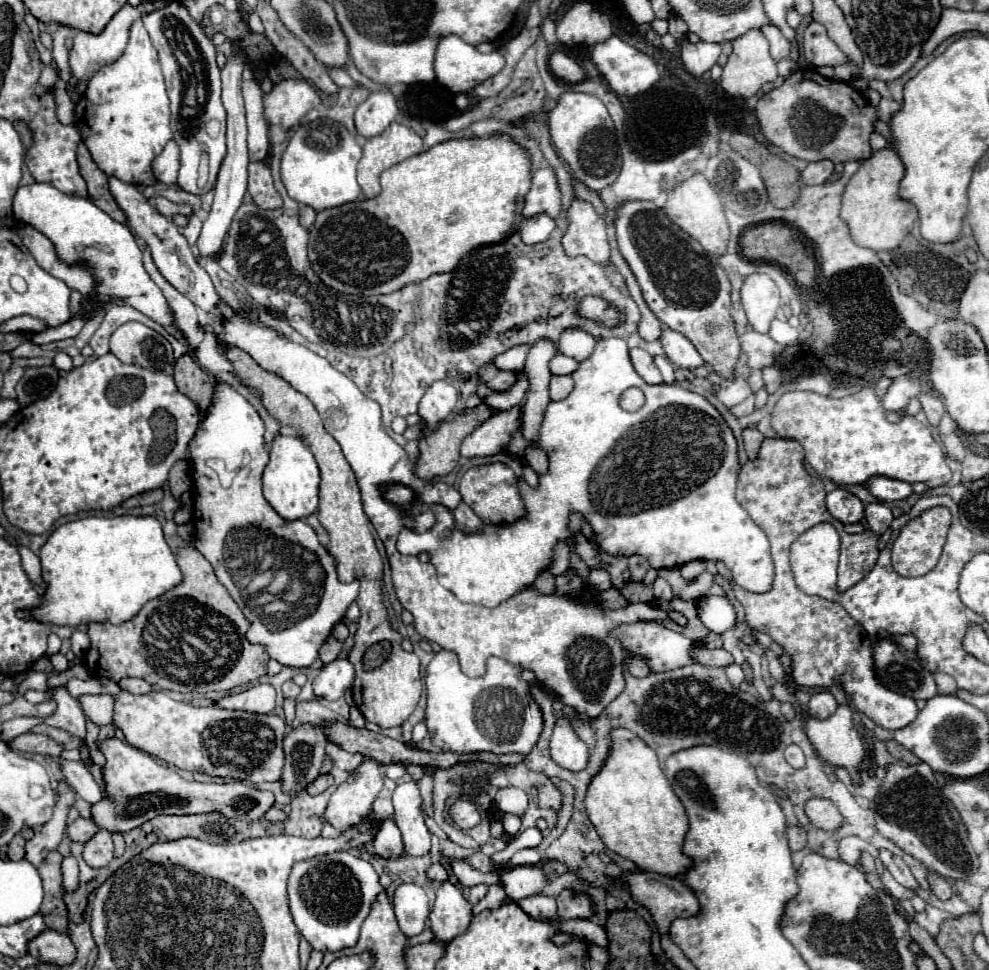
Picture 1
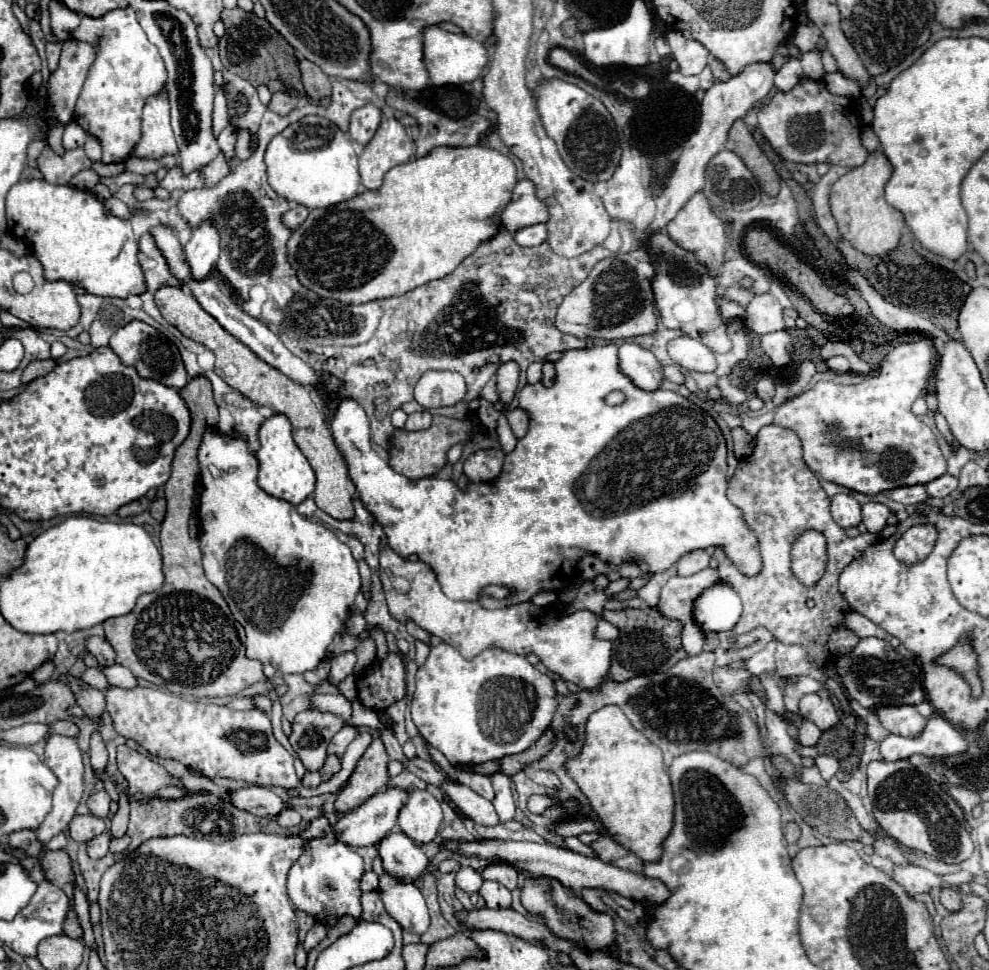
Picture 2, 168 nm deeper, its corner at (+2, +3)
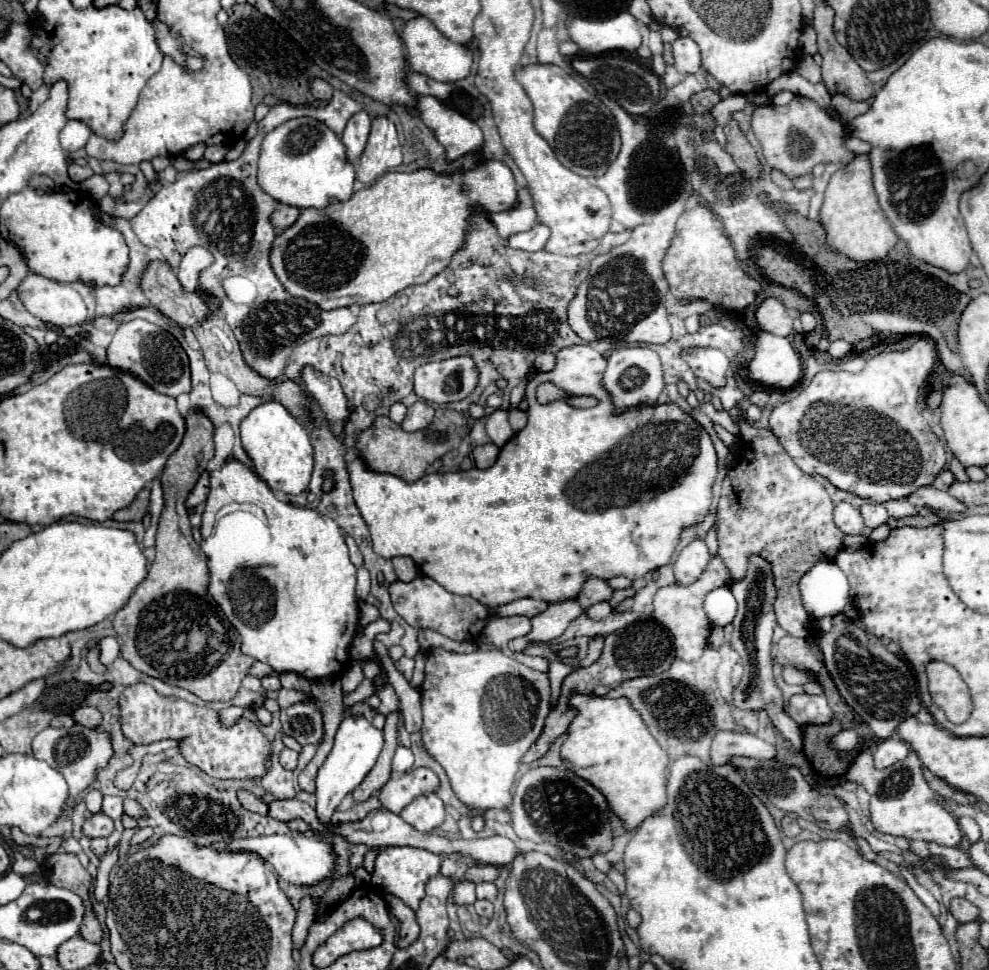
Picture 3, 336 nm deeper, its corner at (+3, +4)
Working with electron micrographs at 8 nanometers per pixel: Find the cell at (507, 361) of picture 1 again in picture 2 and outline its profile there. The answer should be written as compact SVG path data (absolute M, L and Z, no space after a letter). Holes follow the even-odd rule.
M513 361L501 363L499 369L497 369L497 391L499 391L499 397L505 403L505 407L515 397L517 383L519 383L519 367L517 367L517 363L513 363Z

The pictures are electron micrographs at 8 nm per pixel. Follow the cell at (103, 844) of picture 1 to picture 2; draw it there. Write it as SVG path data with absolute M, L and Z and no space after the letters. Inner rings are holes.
M101 833L87 843L87 855L91 859L101 859L107 855L107 851L109 851L109 835L107 833Z

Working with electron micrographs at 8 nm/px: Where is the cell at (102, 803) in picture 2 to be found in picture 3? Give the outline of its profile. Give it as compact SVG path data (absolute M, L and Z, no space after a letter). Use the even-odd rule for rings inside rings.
M104 796L104 804L102 804L102 812L108 814L110 818L118 820L124 816L124 808L122 808L124 798L122 796Z

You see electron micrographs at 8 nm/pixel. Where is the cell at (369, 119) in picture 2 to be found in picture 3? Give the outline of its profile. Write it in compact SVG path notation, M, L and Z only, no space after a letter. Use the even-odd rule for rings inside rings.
M362 110L358 114L354 114L342 134L342 142L346 146L346 154L348 154L348 162L356 164L360 154L364 152L364 146L368 142L368 134L370 134L370 124L372 118Z

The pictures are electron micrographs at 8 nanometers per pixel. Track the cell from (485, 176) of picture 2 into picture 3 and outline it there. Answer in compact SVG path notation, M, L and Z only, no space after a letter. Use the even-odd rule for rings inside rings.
M486 160L474 170L456 176L440 176L432 170L388 172L372 186L354 192L346 202L332 198L332 202L322 210L304 208L300 218L288 230L282 230L272 242L270 266L284 290L320 306L322 310L384 302L408 286L428 282L450 264L450 258L464 242L468 218L476 208L508 212L516 202L518 186L514 182L514 174L498 160Z

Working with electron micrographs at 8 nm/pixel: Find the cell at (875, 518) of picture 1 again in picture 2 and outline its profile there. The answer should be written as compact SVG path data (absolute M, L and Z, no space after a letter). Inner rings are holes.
M867 503L863 505L863 525L867 527L869 533L879 533L887 525L889 517L889 507L881 503Z

